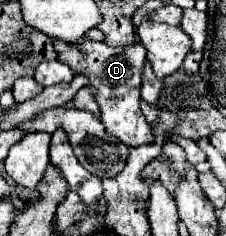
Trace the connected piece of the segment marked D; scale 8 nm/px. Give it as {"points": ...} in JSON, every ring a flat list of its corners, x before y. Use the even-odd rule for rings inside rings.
{"points":[[54,41,58,59,74,73,84,73,90,77,90,83,98,91,98,107,100,107,100,121,104,123,106,131,122,141,128,147,138,147,138,145,148,145,154,143,154,135,150,125,146,123,142,109,140,109,140,81,142,81,142,67,146,61,146,49,142,43,126,45,126,47,110,47,106,43,98,41,82,41,82,51,74,45,66,45,62,41]]}

